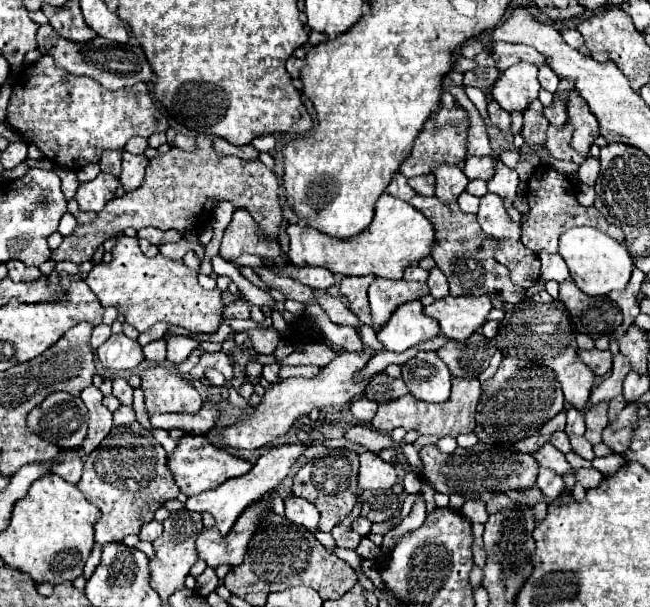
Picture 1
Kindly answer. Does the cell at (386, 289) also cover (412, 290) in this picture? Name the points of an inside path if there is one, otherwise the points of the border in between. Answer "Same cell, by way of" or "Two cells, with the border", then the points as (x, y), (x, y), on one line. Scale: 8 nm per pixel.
Same cell, by way of (400, 288)

